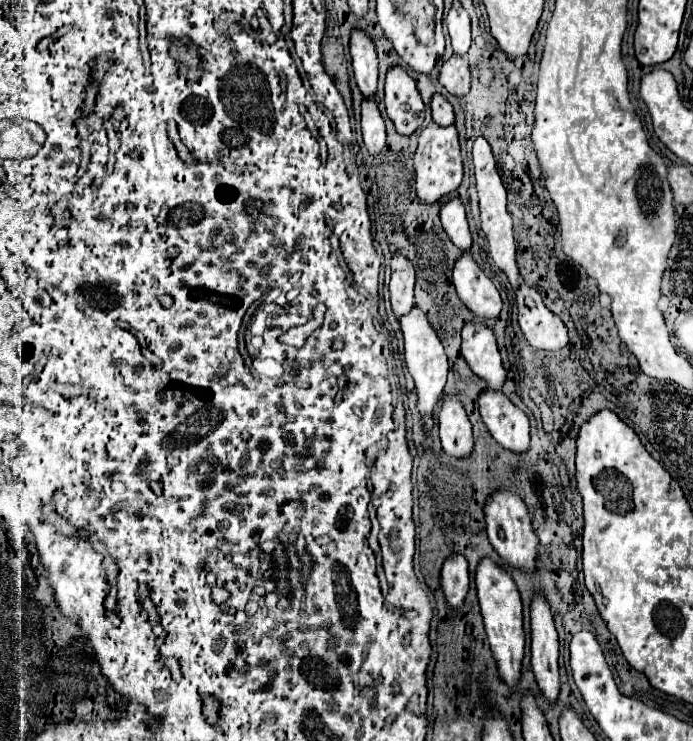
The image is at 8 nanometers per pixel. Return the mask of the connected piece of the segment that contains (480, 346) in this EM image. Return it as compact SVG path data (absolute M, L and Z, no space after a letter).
M465 324L463 332L463 344L461 344L461 354L467 360L471 372L481 378L489 390L501 392L507 372L503 368L497 342L493 332L483 326L483 324Z

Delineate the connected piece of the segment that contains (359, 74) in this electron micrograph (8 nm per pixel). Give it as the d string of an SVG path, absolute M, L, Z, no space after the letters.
M355 28L351 32L349 50L351 50L351 60L353 60L353 72L355 72L357 86L359 86L361 94L365 96L365 100L373 100L373 96L377 92L377 54L375 54L375 46L363 30Z

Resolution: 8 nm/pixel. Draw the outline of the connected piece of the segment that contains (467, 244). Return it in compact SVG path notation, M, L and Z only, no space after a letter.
M457 198L443 204L443 208L441 208L441 224L443 224L447 236L451 238L451 242L461 252L467 252L471 248L471 234L469 234L469 226L467 226L465 208L461 206L461 202Z

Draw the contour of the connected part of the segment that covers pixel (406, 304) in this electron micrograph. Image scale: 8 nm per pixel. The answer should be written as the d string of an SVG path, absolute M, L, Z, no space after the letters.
M393 254L389 290L391 290L391 308L397 320L407 316L415 306L413 286L415 286L415 270L411 262L407 262L407 258L399 254Z

